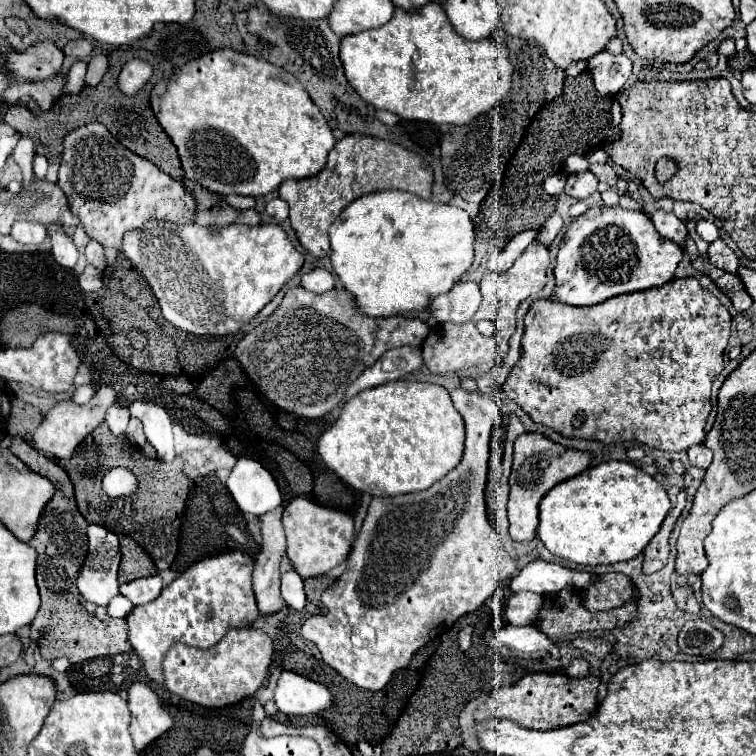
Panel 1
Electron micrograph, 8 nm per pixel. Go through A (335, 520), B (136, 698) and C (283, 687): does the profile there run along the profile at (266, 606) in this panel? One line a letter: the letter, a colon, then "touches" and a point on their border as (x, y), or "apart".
A: touches (284, 530)
B: apart
C: apart

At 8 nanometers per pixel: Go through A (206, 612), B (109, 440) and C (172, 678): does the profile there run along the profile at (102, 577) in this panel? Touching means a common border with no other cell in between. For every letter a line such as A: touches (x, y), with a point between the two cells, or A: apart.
A: apart
B: touches (105, 527)
C: apart

